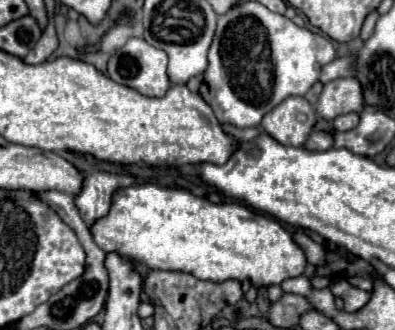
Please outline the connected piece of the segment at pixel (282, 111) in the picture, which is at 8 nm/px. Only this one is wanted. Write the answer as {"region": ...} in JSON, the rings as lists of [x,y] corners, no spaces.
{"region":[[[290,96],[262,118],[262,128],[286,146],[302,146],[316,122],[318,114],[308,100]]]}

